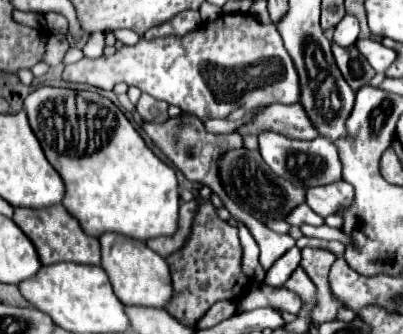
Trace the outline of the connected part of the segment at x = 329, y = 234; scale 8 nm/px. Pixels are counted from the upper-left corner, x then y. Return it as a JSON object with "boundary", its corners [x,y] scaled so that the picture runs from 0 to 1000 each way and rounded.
{"boundary":[[[749,677],[744,683],[749,689],[749,701],[754,707],[764,707],[764,713],[794,713],[794,719],[839,719],[839,725],[849,725],[854,737],[868,737],[873,731],[873,719],[864,713],[864,701],[854,701],[849,689],[839,689],[839,683],[819,683],[819,677],[794,677],[794,683],[779,683],[779,677]]]}

